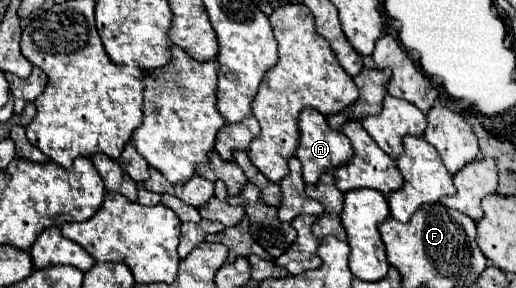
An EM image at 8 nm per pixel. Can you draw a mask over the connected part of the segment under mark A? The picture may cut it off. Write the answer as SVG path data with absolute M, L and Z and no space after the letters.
M304 108L300 114L300 144L296 148L296 158L302 162L304 182L316 184L324 170L334 170L338 166L344 166L346 162L350 162L350 156L352 156L352 144L346 138L346 134L340 130L332 130L326 118L318 110Z

